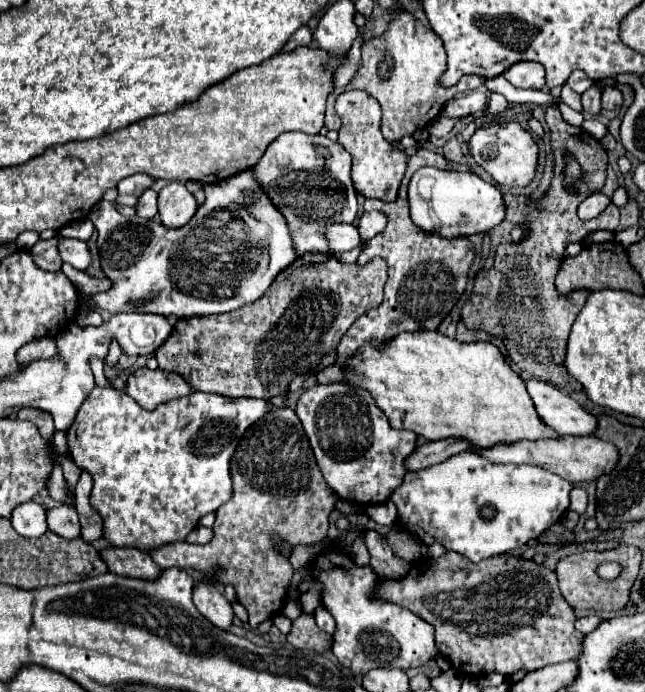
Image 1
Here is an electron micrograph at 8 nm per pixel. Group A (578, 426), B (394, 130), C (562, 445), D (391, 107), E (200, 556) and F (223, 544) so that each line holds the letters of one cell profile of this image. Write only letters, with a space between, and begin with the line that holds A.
A
B D
C
E F

